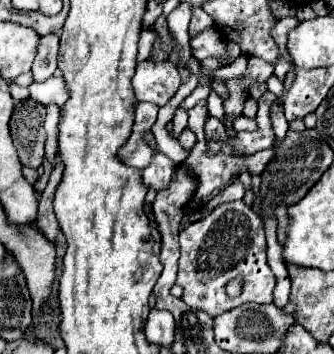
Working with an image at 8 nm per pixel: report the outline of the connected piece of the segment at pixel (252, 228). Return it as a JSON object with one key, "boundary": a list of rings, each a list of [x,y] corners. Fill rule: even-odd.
{"boundary":[[[244,200],[228,202],[212,210],[206,218],[188,224],[180,232],[180,268],[176,284],[182,286],[182,300],[212,318],[234,310],[242,304],[270,304],[276,278],[266,264],[266,236],[260,216],[244,204]],[[242,278],[242,294],[230,298],[226,284]]]}

